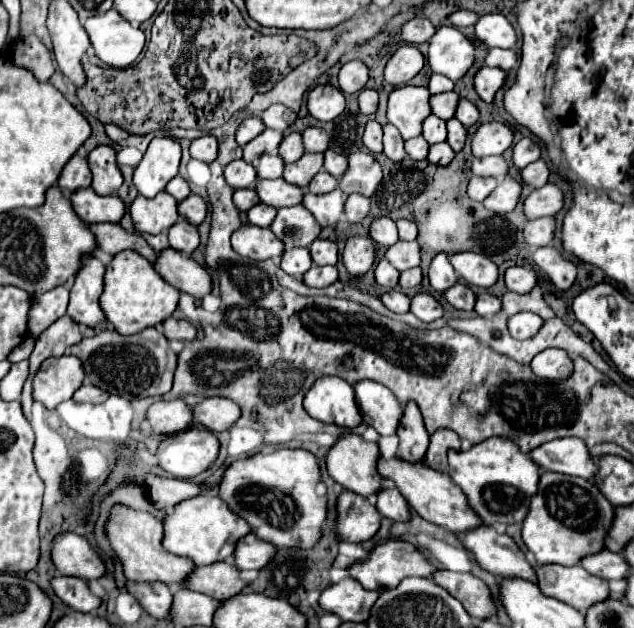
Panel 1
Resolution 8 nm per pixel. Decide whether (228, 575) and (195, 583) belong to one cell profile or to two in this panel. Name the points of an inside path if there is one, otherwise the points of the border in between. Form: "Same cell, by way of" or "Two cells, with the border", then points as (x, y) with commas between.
Same cell, by way of (212, 583)

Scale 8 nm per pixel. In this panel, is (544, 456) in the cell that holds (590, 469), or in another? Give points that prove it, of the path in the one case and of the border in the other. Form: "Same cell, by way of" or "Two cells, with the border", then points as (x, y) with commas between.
Same cell, by way of (554, 466)

